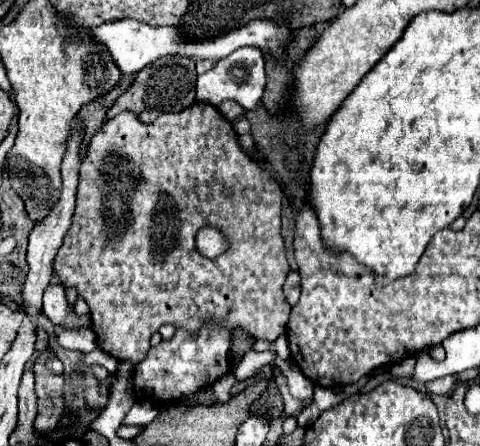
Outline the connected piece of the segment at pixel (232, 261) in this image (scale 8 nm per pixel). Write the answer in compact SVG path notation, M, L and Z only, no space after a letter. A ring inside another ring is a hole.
M194 103L180 113L174 113L174 115L164 113L154 123L148 123L148 125L136 121L134 113L120 113L112 121L106 121L102 125L102 129L92 137L90 147L88 147L88 157L80 165L76 211L72 217L72 227L66 233L64 243L56 253L54 273L62 279L64 287L74 285L78 295L86 299L86 303L90 307L90 315L92 315L92 329L98 335L96 337L98 347L118 361L130 361L130 363L142 361L150 349L152 333L156 333L166 323L184 327L188 331L196 331L208 317L218 323L224 323L228 329L242 327L256 339L276 341L280 335L286 333L286 323L288 323L290 309L292 309L282 293L282 285L286 281L286 275L290 273L290 265L286 259L284 241L280 237L280 201L282 201L280 185L264 169L260 169L256 161L252 161L250 157L246 157L242 153L242 149L238 145L238 135L234 131L232 123L226 121L216 107L206 105L206 103ZM204 225L214 225L222 233L226 233L226 237L230 241L230 249L224 255L220 255L216 259L206 259L204 255L198 253L194 239L196 239L198 229Z

